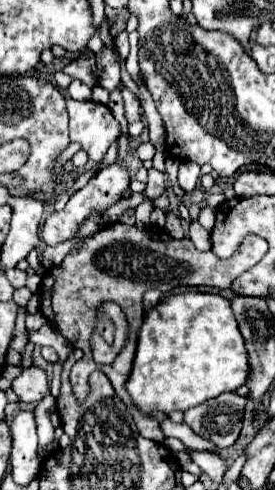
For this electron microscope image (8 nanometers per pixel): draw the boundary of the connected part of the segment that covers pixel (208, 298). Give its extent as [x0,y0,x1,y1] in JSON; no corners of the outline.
[125,292,249,416]

